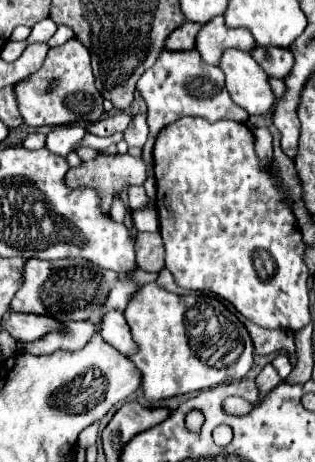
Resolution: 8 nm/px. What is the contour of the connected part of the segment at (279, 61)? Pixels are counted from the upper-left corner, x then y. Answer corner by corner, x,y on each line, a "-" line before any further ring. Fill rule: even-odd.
253,48
253,60
273,78
285,78
293,66
293,54
287,48

